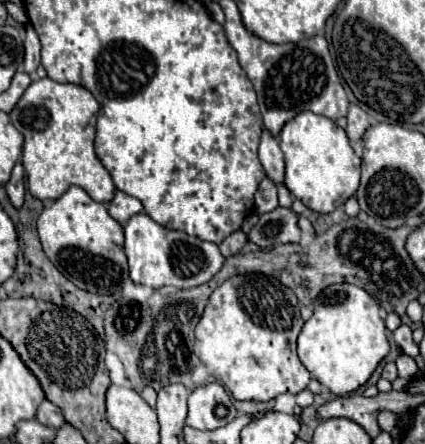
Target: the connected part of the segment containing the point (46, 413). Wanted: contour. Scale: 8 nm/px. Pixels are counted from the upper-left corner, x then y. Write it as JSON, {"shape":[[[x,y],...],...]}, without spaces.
{"shape":[[[43,401],[39,405],[39,411],[37,411],[37,417],[35,417],[39,423],[43,425],[51,425],[51,427],[61,427],[65,425],[65,417],[61,413],[61,409],[57,409],[57,405],[53,405],[51,401]]]}

